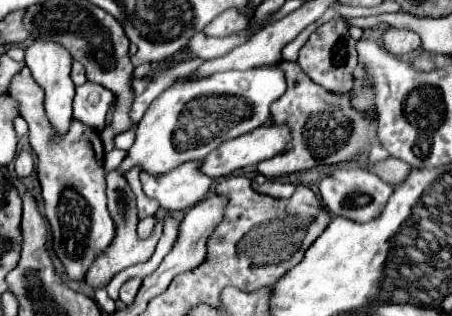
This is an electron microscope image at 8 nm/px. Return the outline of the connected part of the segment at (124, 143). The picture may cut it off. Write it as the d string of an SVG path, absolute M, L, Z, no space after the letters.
M127 129L127 131L123 131L123 133L117 133L117 135L113 137L113 139L115 139L115 141L113 141L113 143L115 143L113 147L127 151L127 149L133 145L133 133L135 133L133 129Z

